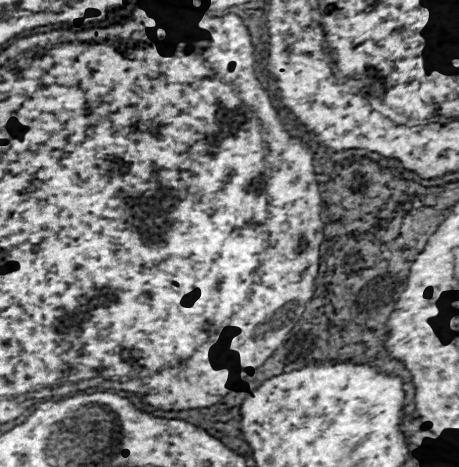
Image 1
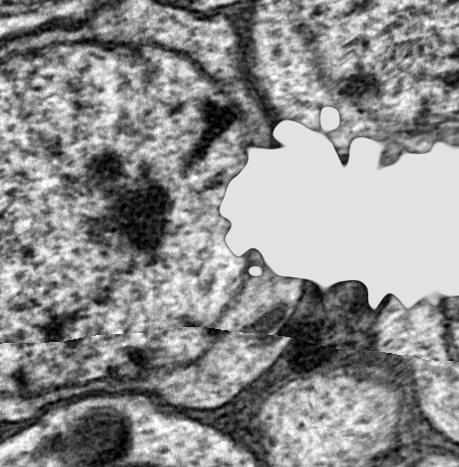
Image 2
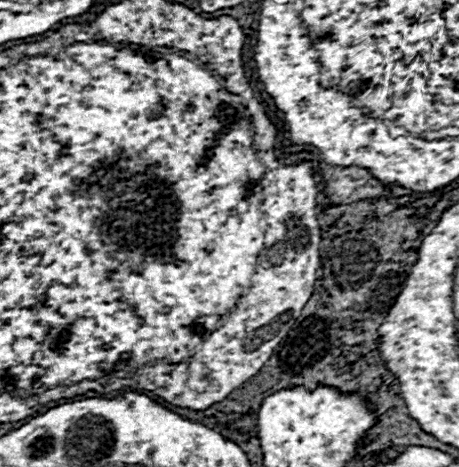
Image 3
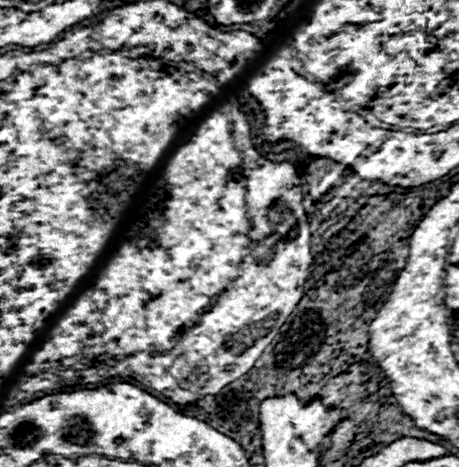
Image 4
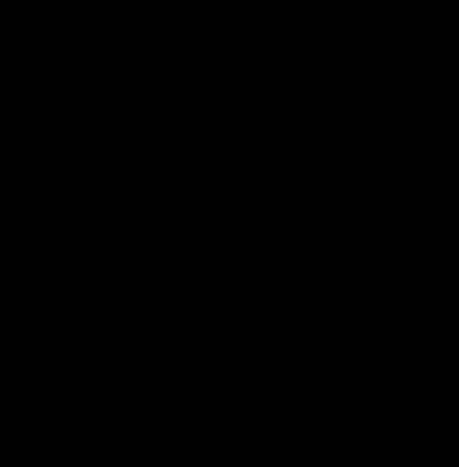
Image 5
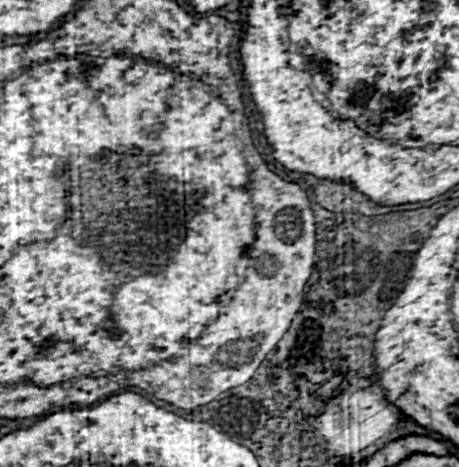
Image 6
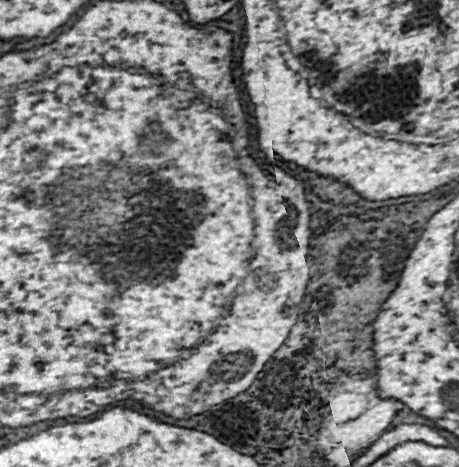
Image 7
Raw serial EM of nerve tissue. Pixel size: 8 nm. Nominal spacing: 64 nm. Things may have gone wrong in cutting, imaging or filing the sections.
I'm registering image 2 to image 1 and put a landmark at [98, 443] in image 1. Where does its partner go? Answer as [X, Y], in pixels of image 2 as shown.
[108, 443]

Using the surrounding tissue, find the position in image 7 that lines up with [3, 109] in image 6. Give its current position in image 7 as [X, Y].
[5, 118]

